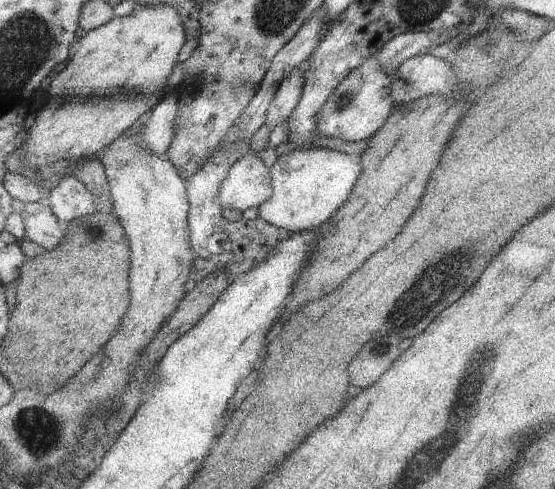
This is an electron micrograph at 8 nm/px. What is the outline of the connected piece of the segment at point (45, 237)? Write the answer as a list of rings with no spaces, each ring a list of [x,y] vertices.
[[[49,205],[39,208],[41,210],[37,214],[22,213],[25,235],[40,247],[45,246],[47,250],[53,250],[60,245],[66,232],[63,232],[61,221]]]

